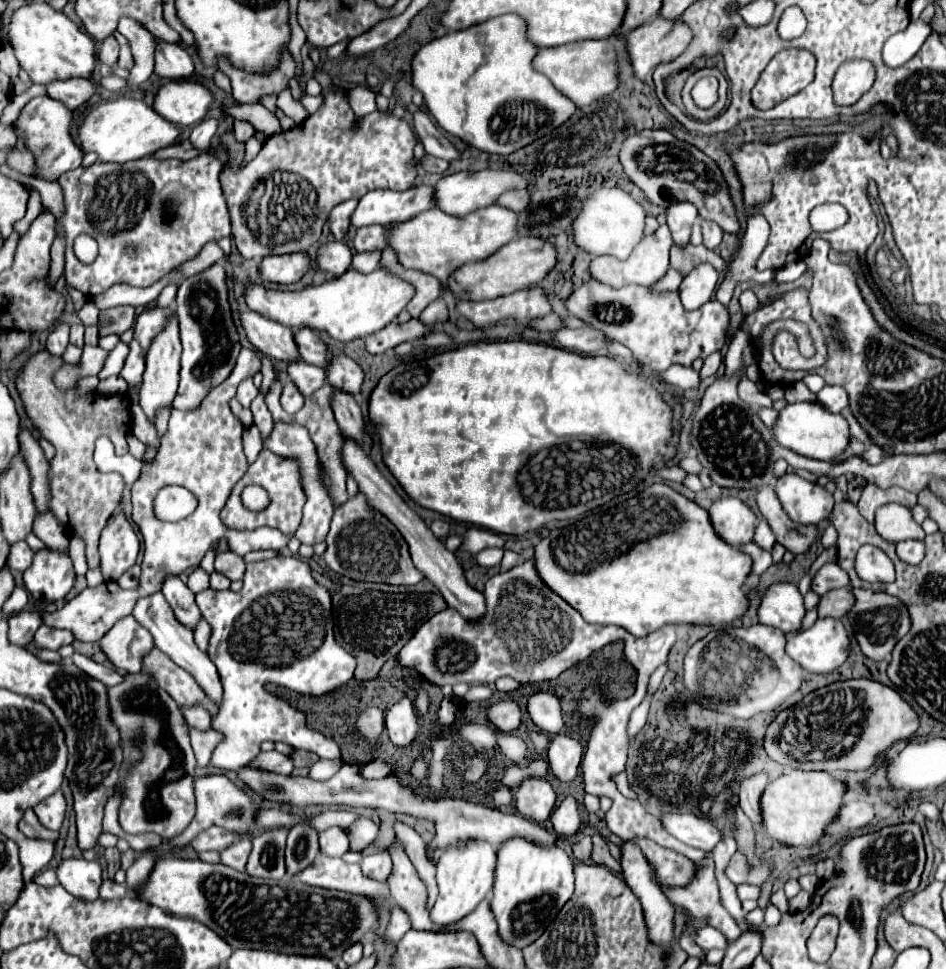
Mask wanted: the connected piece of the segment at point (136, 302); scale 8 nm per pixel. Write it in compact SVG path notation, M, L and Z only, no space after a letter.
M173 269L167 277L163 277L161 281L157 281L155 285L151 285L151 287L145 287L145 289L139 289L139 287L131 287L131 285L123 285L123 283L119 283L119 285L113 285L111 289L107 289L105 293L101 293L101 295L95 295L95 297L91 297L91 301L99 307L99 309L109 309L109 307L117 307L117 305L133 305L133 307L147 307L149 303L153 303L157 297L159 297L159 293L161 293L161 289L165 287L165 285L169 285L169 283L179 283L181 281L181 277L177 275L177 271Z

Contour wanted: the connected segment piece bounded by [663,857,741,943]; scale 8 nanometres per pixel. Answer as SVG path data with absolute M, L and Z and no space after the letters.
M707 857L707 861L699 863L699 869L691 881L691 885L683 889L663 889L667 891L667 897L679 905L685 907L695 919L705 919L707 925L721 931L727 939L727 943L735 941L741 933L735 919L725 911L725 907L719 901L719 887L713 873L713 859Z

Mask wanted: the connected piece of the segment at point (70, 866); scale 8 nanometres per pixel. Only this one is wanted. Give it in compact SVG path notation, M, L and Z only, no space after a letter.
M67 859L61 861L57 867L57 877L61 885L83 901L95 901L99 899L99 887L101 887L101 867L97 861L85 861L85 859Z

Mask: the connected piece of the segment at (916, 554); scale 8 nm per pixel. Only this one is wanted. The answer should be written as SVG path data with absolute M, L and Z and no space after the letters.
M899 541L897 543L897 557L903 561L903 563L909 563L909 565L917 565L921 563L921 557L925 555L925 549L921 549L921 541Z

